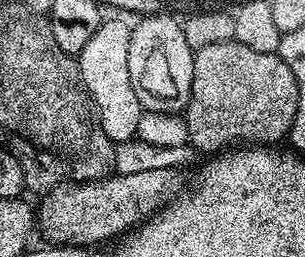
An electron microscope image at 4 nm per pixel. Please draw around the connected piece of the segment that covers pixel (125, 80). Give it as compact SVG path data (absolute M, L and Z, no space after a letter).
M103 21L76 58L82 85L90 95L98 123L115 144L129 142L137 135L140 116L144 113L142 99L134 91L132 76L128 72L130 32L131 27L122 22Z

